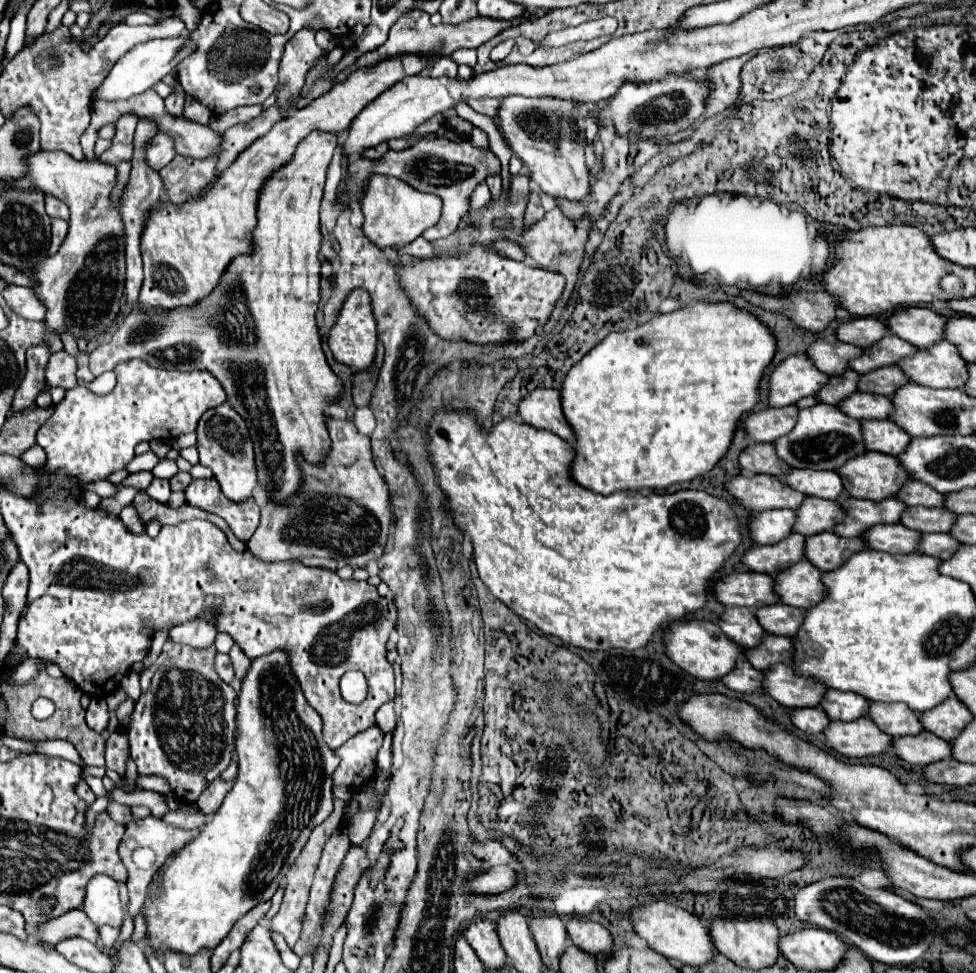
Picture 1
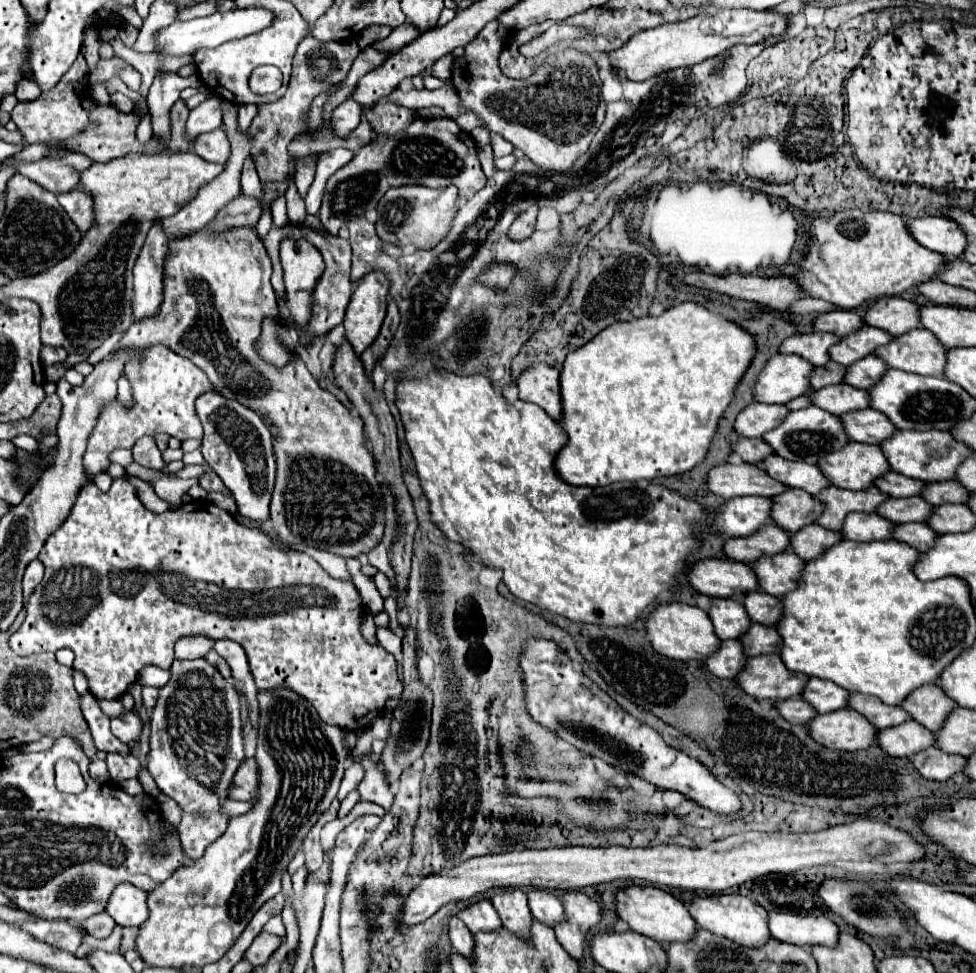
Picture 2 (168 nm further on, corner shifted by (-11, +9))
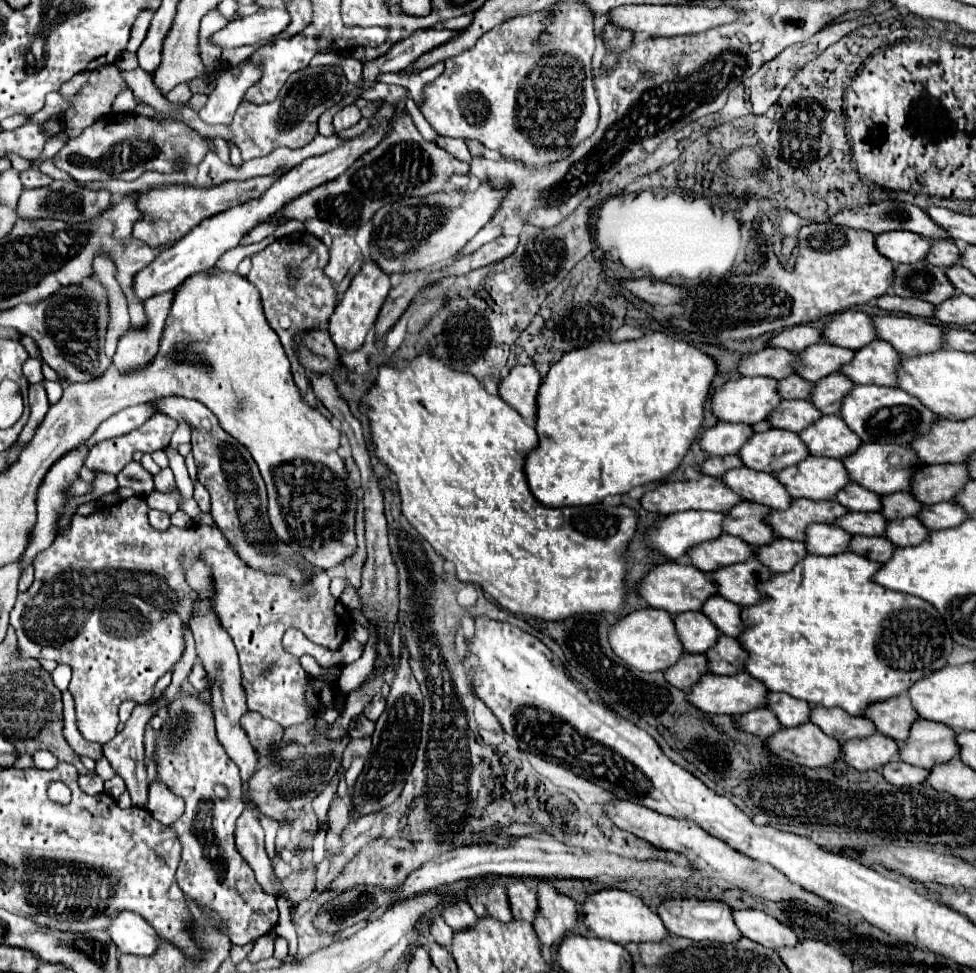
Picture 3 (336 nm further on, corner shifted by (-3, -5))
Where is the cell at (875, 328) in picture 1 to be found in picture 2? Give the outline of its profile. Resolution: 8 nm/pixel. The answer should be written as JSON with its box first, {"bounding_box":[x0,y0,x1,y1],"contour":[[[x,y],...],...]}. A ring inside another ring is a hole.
{"bounding_box":[813,310,863,336],"contour":[[[833,310],[833,312],[819,314],[813,320],[813,328],[817,332],[831,332],[837,336],[847,336],[847,334],[859,330],[861,326],[863,326],[863,320],[853,310]]]}

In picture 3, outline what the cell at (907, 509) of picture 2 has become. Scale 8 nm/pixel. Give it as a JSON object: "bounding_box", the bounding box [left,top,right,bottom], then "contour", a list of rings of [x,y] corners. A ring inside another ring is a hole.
{"bounding_box":[835,512,887,536],"contour":[[[849,512],[835,524],[851,534],[863,536],[883,536],[883,530],[887,530],[887,520],[883,520],[881,512]]]}

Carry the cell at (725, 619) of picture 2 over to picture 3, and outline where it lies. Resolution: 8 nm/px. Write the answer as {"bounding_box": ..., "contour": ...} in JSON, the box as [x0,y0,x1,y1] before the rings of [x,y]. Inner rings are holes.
{"bounding_box":[675,612,721,652],"contour":[[[681,612],[675,616],[675,628],[679,634],[679,640],[683,642],[685,652],[707,652],[711,644],[721,636],[721,632],[703,616],[703,612]]]}

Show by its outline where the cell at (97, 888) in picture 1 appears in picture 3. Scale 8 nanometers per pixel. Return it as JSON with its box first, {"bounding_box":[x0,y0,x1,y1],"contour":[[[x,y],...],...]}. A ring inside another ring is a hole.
{"bounding_box":[107,912,155,956],"contour":[[[119,912],[115,920],[111,920],[111,926],[107,928],[107,934],[117,944],[121,952],[137,954],[137,956],[151,956],[155,952],[155,930],[143,916],[135,912]]]}

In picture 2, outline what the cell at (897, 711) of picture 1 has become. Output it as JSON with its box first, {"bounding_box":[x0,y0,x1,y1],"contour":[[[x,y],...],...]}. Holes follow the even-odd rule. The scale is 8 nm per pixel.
{"bounding_box":[847,694,907,730],"contour":[[[849,694],[847,706],[859,714],[863,714],[875,728],[883,730],[889,726],[897,726],[899,722],[907,722],[907,712],[899,706],[883,706],[877,698],[867,698],[865,694]]]}

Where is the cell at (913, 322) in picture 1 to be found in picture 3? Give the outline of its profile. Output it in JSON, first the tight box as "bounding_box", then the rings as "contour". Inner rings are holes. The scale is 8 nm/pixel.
{"bounding_box":[823,310,879,350],"contour":[[[859,310],[841,312],[823,326],[823,338],[829,344],[859,350],[863,344],[871,344],[871,340],[879,338],[875,336],[875,328],[871,328],[871,320],[869,314]]]}

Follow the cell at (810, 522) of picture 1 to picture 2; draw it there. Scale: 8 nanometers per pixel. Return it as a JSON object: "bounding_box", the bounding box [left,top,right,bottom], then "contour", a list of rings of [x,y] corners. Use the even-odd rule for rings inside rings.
{"bounding_box":[771,488,823,534],"contour":[[[797,488],[785,490],[771,500],[771,520],[783,530],[789,530],[789,534],[801,530],[807,524],[813,524],[819,512],[823,512],[823,506],[819,506],[811,494]]]}

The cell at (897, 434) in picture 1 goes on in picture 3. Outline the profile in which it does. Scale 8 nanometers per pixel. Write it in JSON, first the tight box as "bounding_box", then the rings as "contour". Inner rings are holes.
{"bounding_box":[801,416,861,458],"contour":[[[821,416],[815,424],[801,432],[801,440],[807,444],[813,456],[841,458],[847,452],[855,452],[861,440],[843,424],[841,416]]]}

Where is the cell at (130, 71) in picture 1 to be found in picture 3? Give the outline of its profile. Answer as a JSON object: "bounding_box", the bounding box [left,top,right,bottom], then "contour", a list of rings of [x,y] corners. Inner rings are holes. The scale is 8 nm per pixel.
{"bounding_box":[211,10,291,50],"contour":[[[259,10],[251,16],[231,20],[225,28],[211,36],[211,44],[219,46],[221,50],[251,46],[261,40],[275,38],[287,28],[289,22],[291,16],[285,10]]]}

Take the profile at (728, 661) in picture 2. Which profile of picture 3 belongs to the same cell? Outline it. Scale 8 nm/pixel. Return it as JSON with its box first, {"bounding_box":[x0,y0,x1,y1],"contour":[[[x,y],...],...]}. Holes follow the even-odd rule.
{"bounding_box":[665,654,709,690],"contour":[[[683,654],[675,666],[665,670],[667,682],[679,690],[691,690],[705,674],[709,674],[705,654]]]}

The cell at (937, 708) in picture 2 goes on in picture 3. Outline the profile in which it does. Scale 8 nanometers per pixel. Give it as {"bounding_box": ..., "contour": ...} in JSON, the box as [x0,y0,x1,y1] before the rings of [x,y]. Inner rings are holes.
{"bounding_box":[865,696,919,744],"contour":[[[895,696],[891,700],[883,700],[879,704],[873,704],[867,708],[865,716],[873,720],[877,730],[885,736],[891,736],[899,744],[903,744],[909,736],[911,724],[919,720],[919,714],[915,712],[909,696]]]}

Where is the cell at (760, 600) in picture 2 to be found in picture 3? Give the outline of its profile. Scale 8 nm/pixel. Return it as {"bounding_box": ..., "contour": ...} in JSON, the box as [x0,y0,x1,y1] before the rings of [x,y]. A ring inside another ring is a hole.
{"bounding_box":[701,596,743,636],"contour":[[[711,596],[703,610],[701,610],[711,622],[727,636],[741,636],[743,634],[743,620],[741,620],[741,606],[735,606],[731,600],[725,600],[723,596]]]}

